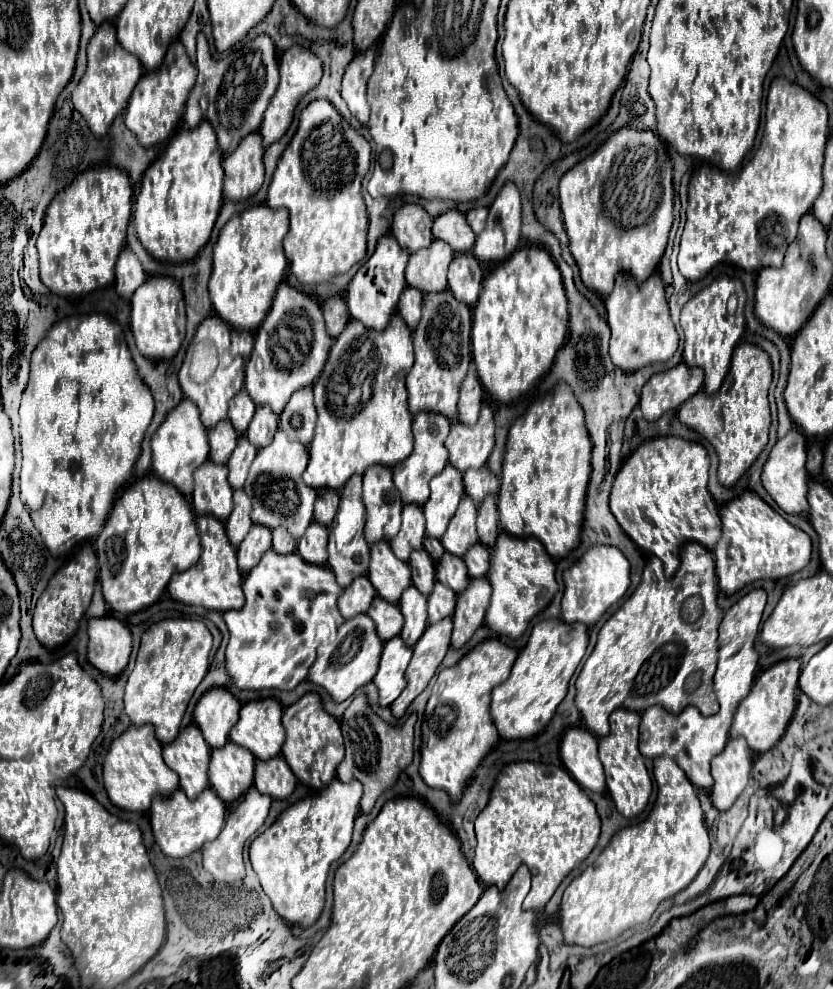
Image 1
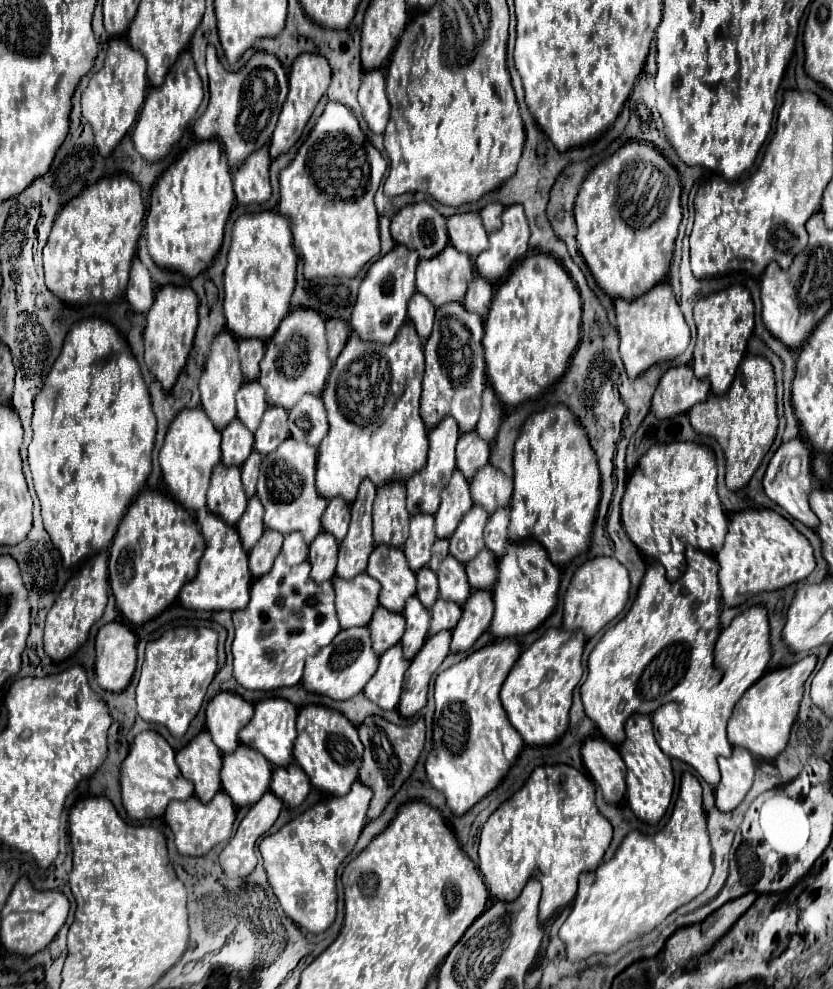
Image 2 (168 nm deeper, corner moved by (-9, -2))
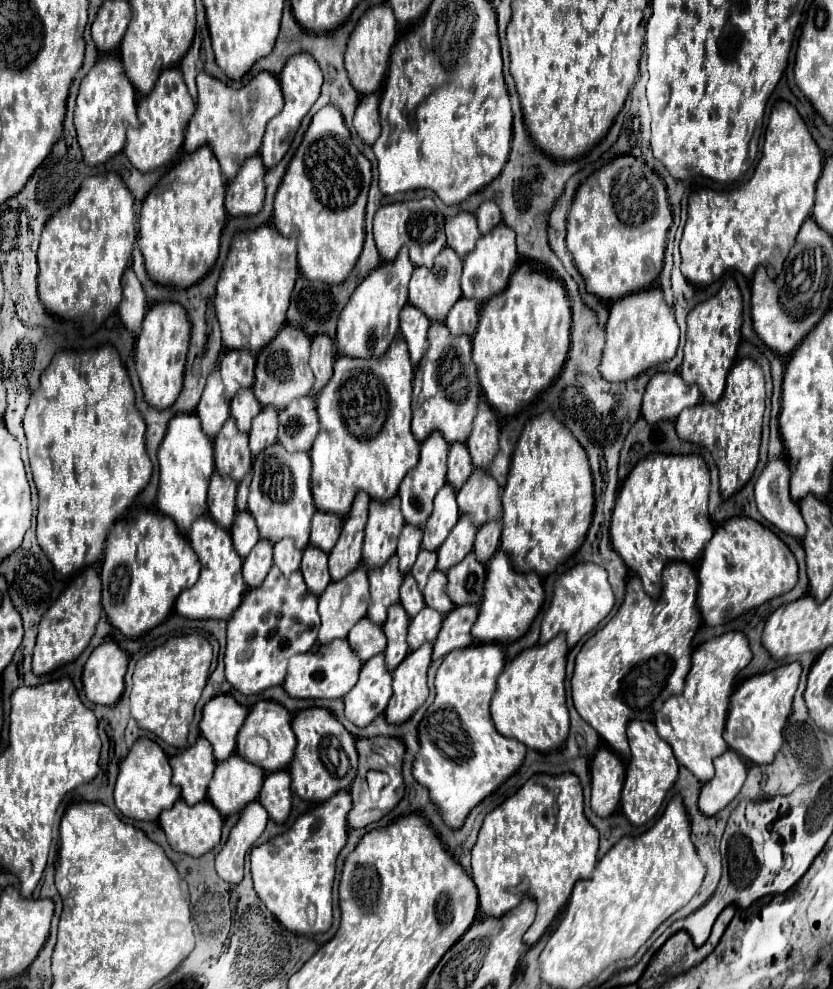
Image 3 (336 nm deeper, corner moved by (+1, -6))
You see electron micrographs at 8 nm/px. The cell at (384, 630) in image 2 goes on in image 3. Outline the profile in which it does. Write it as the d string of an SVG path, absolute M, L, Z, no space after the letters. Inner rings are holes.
M362 618L348 634L348 642L352 650L360 656L362 662L370 660L372 656L384 652L384 630L378 624L372 624L368 618Z

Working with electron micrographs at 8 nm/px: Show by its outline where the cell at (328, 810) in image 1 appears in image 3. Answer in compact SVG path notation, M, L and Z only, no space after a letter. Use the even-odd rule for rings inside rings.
M336 792L330 800L314 806L302 814L284 834L274 836L268 844L252 850L252 878L254 890L266 908L288 928L298 934L326 932L332 924L332 884L336 872L336 856L346 846L348 812L352 810L352 796Z

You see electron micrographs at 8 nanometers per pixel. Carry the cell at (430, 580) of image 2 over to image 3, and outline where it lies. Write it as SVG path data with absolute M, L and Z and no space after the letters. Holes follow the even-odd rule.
M404 576L404 582L400 586L400 604L406 608L406 612L410 616L416 616L426 604L422 600L422 592L418 590L416 580L412 580L412 576Z

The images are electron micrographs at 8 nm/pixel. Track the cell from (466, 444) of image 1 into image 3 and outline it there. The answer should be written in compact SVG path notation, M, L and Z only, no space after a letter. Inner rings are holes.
M464 442L452 444L448 450L448 484L454 490L460 490L460 486L464 484L464 480L468 480L472 470L474 470L474 464L468 456L466 444Z

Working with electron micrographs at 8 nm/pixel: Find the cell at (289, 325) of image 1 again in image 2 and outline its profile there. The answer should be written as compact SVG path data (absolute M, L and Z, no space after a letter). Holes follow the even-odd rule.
M296 308L282 320L276 334L268 342L260 364L258 382L266 390L266 400L270 406L282 406L290 410L294 404L298 404L304 392L322 392L330 368L332 364L328 360L326 348L326 320L322 320L318 312L310 312L310 308Z

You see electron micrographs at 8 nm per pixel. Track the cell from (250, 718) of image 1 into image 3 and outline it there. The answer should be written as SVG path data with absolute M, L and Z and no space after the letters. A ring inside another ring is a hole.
M260 700L258 704L254 704L250 708L250 714L244 722L244 728L240 728L238 732L238 746L236 746L236 752L242 756L242 758L248 758L246 754L246 742L250 738L264 738L266 744L268 744L268 752L262 760L252 760L254 764L258 764L260 768L264 768L266 772L276 772L276 770L286 770L290 766L290 760L294 756L294 746L296 746L296 738L292 734L292 728L290 728L290 712L278 704L278 702L272 702L272 700Z

